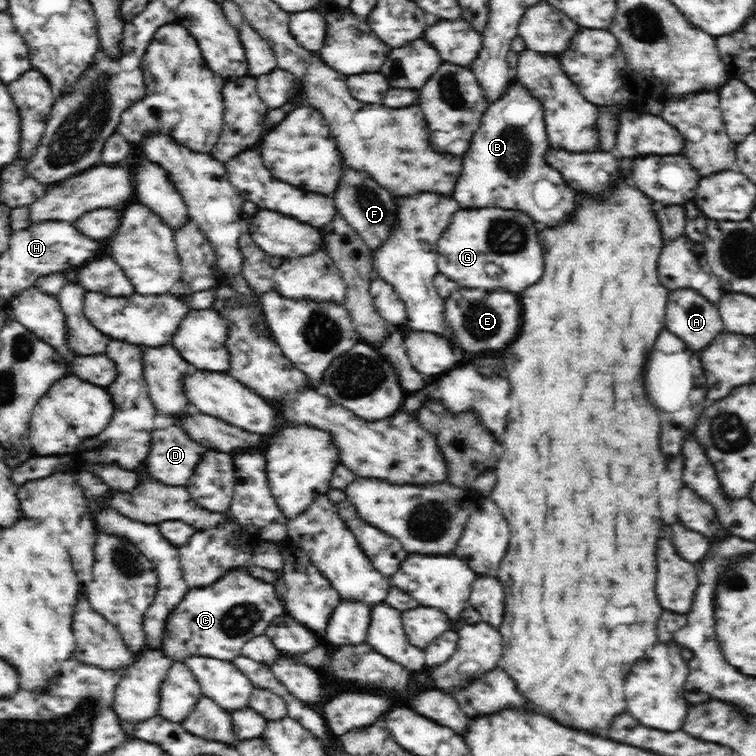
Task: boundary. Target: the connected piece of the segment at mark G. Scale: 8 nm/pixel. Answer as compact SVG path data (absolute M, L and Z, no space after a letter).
M461 208L457 210L441 239L438 239L438 270L462 288L485 289L488 292L505 290L518 294L524 288L536 284L544 272L544 250L536 240L534 224L533 218L518 210Z

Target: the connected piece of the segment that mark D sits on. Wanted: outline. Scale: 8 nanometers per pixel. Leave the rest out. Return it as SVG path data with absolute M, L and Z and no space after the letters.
M176 424L168 428L154 430L150 452L144 465L150 468L150 477L170 486L184 486L194 474L196 464L206 452L204 445L192 442Z

